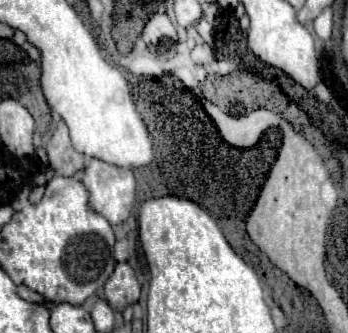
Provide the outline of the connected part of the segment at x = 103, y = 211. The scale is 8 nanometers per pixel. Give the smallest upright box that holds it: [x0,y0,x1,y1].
[81,160,135,226]

